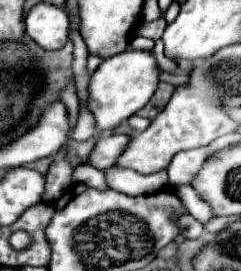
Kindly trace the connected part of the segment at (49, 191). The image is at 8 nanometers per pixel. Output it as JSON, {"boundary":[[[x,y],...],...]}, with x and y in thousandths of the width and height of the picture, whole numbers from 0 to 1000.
{"boundary":[[[266,531],[232,568],[224,568],[224,598],[207,605],[199,620],[199,642],[191,642],[191,679],[183,679],[183,731],[174,745],[191,753],[224,753],[257,708],[290,690],[290,642],[299,642],[299,613],[266,590],[274,576],[274,554],[282,554],[290,531]]]}

